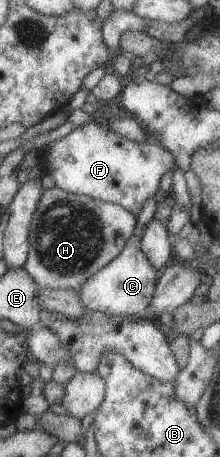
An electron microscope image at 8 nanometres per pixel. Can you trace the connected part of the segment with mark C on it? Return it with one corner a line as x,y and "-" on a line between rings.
133,233
123,251
109,265
105,265
93,277
89,277
77,293
81,297
81,303
85,305
86,313
131,316
147,309
154,297
158,279
157,269
151,267
149,259
141,249
141,237
135,237

